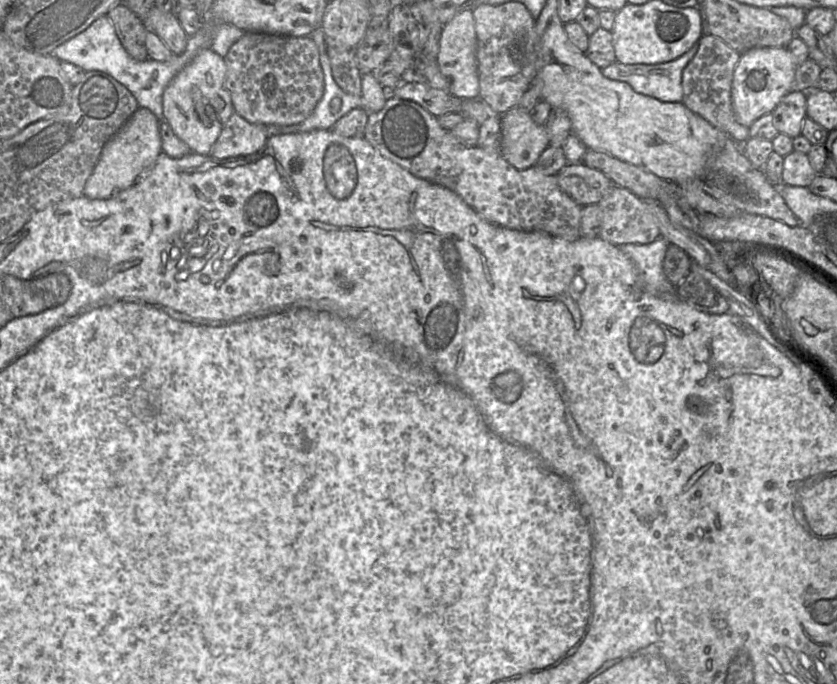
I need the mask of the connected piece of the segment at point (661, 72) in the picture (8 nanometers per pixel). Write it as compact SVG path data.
M698 42L680 57L657 64L613 62L601 69L611 79L628 83L637 93L663 102L683 103L682 71L698 50Z

